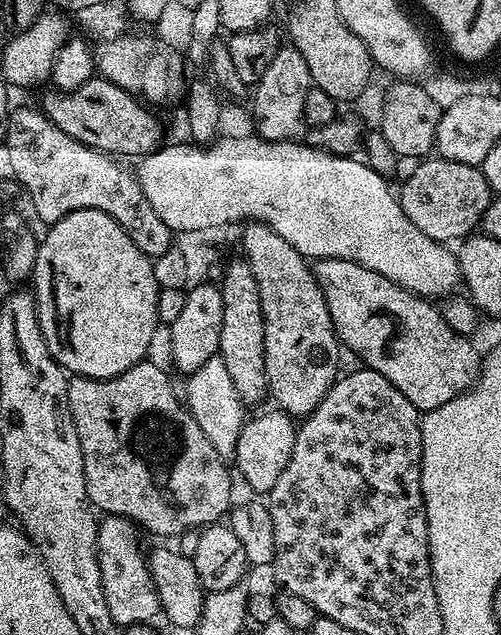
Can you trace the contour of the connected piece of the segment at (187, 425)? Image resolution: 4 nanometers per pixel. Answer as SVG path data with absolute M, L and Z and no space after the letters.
M147 359L136 363L128 367L128 371L107 381L71 376L68 407L80 439L80 455L84 455L88 499L95 510L111 517L127 517L145 532L147 529L155 533L158 539L174 539L189 529L201 530L227 516L232 505L231 470L216 447L208 443L204 431L200 431L184 402L173 393L171 374L153 365L152 361Z

